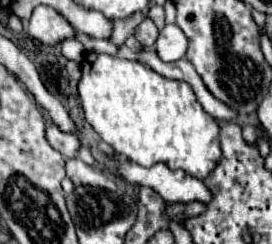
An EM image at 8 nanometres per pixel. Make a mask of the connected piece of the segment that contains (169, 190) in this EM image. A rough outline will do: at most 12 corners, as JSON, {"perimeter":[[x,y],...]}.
{"perimeter":[[126,156],[126,182],[148,186],[166,202],[210,202],[204,182],[162,162],[144,168]]}

